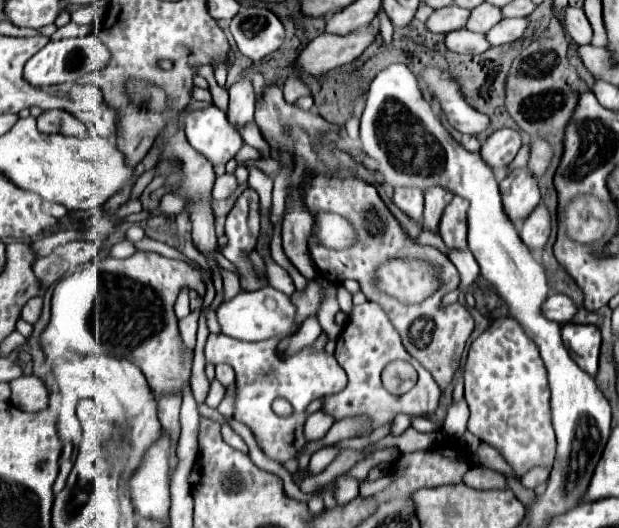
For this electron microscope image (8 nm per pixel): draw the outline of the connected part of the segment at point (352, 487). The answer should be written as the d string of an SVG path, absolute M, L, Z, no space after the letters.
M341 474L333 480L333 496L339 506L351 502L359 494L359 480L351 474Z

